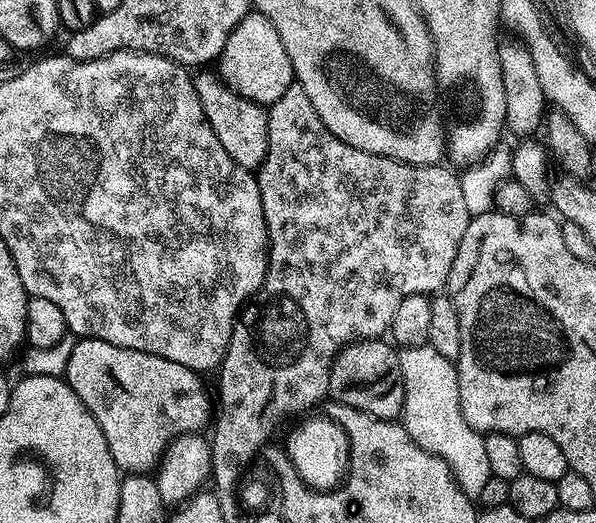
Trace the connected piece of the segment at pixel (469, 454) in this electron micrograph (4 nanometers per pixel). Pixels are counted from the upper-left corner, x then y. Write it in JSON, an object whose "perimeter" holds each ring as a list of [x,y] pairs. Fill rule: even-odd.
{"perimeter":[[[431,345],[413,346],[400,354],[404,381],[402,424],[418,448],[438,456],[448,465],[452,479],[467,498],[479,499],[486,480],[493,476],[486,457],[484,435],[479,434],[462,416],[458,400],[458,376],[453,359],[442,356]]]}

